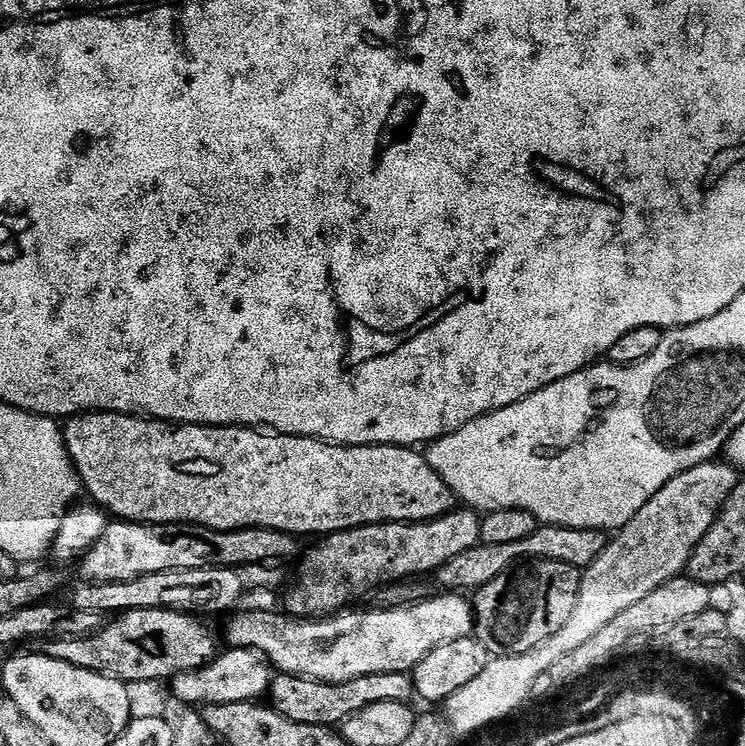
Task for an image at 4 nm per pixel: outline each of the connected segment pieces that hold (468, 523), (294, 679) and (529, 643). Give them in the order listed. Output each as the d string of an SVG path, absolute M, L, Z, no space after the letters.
M453 510L447 512L445 516L440 516L436 520L429 520L427 522L421 522L418 524L393 524L391 522L387 524L366 524L363 528L348 528L345 532L334 532L331 533L319 541L320 544L317 548L312 548L308 552L308 556L312 560L316 560L316 564L312 560L308 560L304 564L304 573L296 580L296 585L292 589L289 587L287 589L288 597L284 600L284 605L282 605L283 611L287 615L293 618L327 618L329 616L334 616L340 613L343 613L345 610L351 609L352 604L355 600L360 600L369 595L373 590L389 583L389 582L400 582L405 578L420 578L425 574L435 573L437 568L441 568L446 562L450 562L450 558L458 558L458 554L464 553L466 550L470 550L474 547L475 544L480 543L480 522L481 517L477 515L475 511L472 510L460 510L464 512L459 512L459 510Z
M407 672L394 674L366 674L363 678L350 678L350 682L331 684L321 680L308 680L304 676L273 675L270 689L270 706L282 718L290 718L290 722L306 722L306 726L322 726L332 728L343 725L358 710L366 710L366 706L374 706L377 702L409 703L413 699L412 677Z
M529 558L513 564L511 568L498 574L494 582L482 586L474 596L474 635L482 642L489 657L526 654L534 650L534 646L542 646L546 638L558 634L578 602L581 575L581 569L566 566L562 562Z

